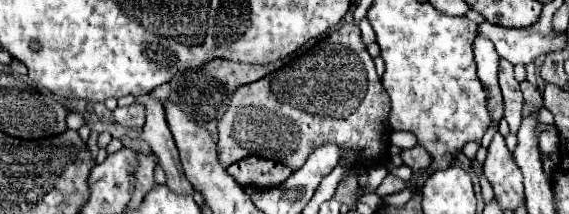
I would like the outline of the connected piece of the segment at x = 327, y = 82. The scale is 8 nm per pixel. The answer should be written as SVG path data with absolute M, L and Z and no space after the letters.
M344 23L326 37L318 39L312 49L302 53L302 57L292 59L282 69L256 83L236 89L228 111L218 123L218 161L228 167L248 155L260 155L280 161L296 171L306 163L310 151L314 151L318 145L338 143L342 149L352 147L356 151L356 163L384 165L386 147L390 141L390 125L386 123L388 111L388 95L384 93L382 97L382 81L376 75L374 61L360 39L360 29L356 23Z

